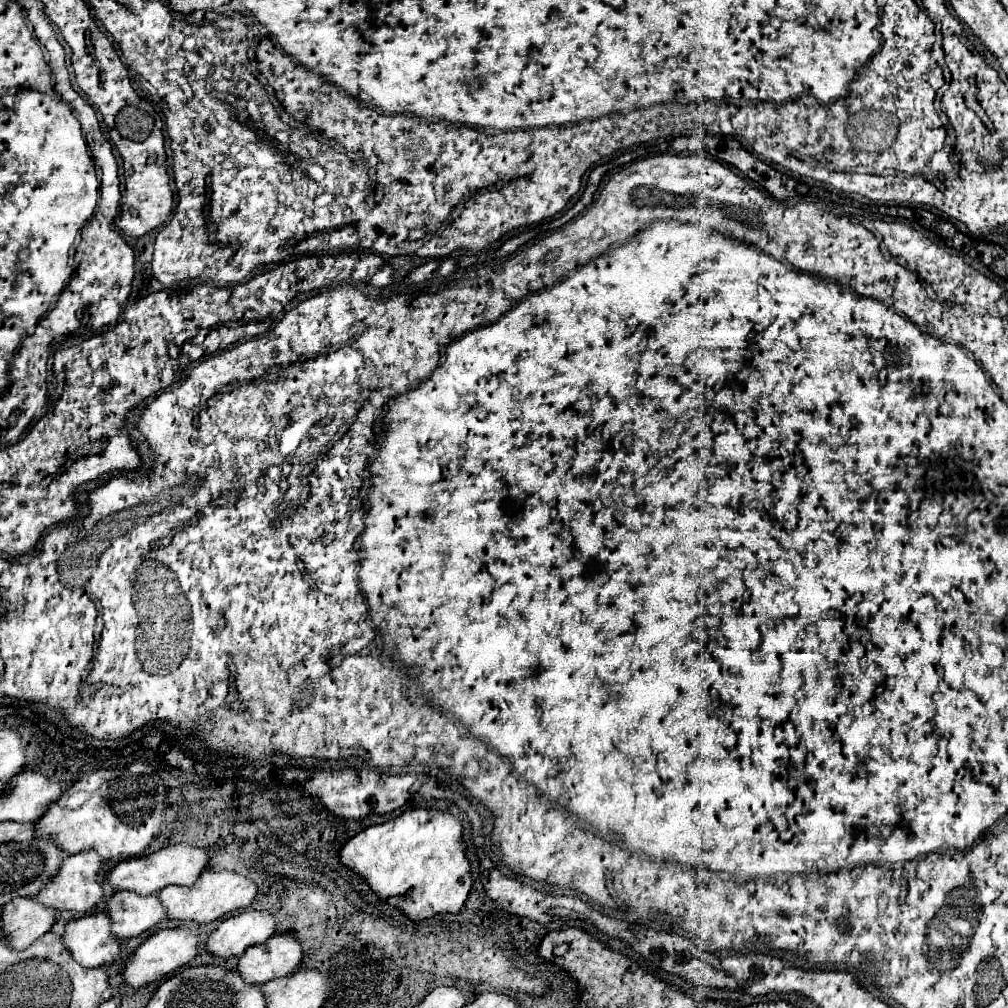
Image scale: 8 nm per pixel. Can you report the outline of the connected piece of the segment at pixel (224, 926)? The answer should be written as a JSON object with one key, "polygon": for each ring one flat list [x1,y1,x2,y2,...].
{"polygon":[[244,911,238,915,232,915,228,919,224,919,216,931,210,933,208,941,206,941,206,951,214,957,222,957,222,959,230,959,230,957,240,957,248,947,266,943,276,931,276,917,268,911]]}

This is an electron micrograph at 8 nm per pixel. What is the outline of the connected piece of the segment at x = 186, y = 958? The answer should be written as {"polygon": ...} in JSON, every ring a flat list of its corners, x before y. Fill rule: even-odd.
{"polygon":[[178,927,178,929,166,929,166,931,158,931,156,935,148,937,126,961,124,961,124,969,120,971,122,981,126,985,132,987,142,987,146,983,158,981,166,975,172,975,176,969,180,969,182,965,190,963,194,959,196,951,196,935,192,933,190,927]]}

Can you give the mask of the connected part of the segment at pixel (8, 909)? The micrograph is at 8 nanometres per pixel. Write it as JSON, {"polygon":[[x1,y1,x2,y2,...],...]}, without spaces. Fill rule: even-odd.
{"polygon":[[18,897,2,907,2,935,14,949,26,949,54,925,56,911,30,897]]}

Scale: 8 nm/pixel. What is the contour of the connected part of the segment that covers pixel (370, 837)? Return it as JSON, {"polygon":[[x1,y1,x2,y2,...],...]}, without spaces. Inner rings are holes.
{"polygon":[[414,809,398,815,382,825,372,825,358,835,350,837,340,849,340,863,360,875,378,899,400,909,412,921,432,919,436,913,458,913,470,893,470,863,462,847,462,825,442,811]]}

